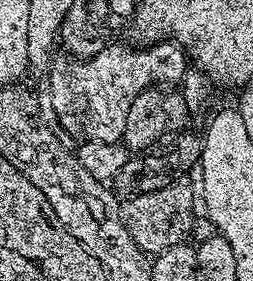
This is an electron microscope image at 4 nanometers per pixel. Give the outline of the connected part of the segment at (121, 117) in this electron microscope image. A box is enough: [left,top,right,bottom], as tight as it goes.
[47,38,187,144]

